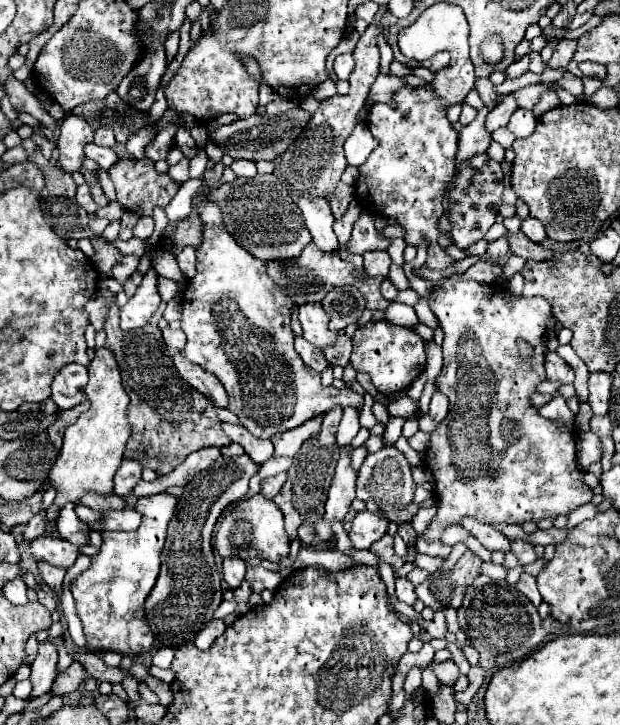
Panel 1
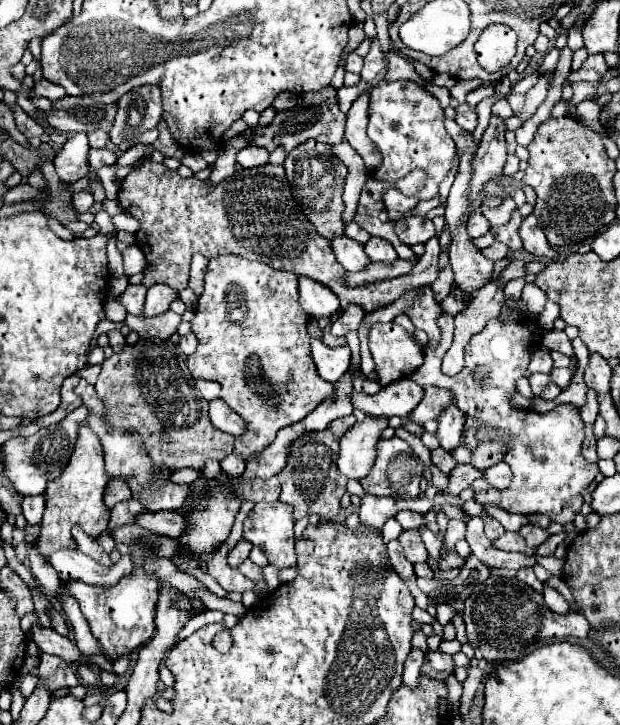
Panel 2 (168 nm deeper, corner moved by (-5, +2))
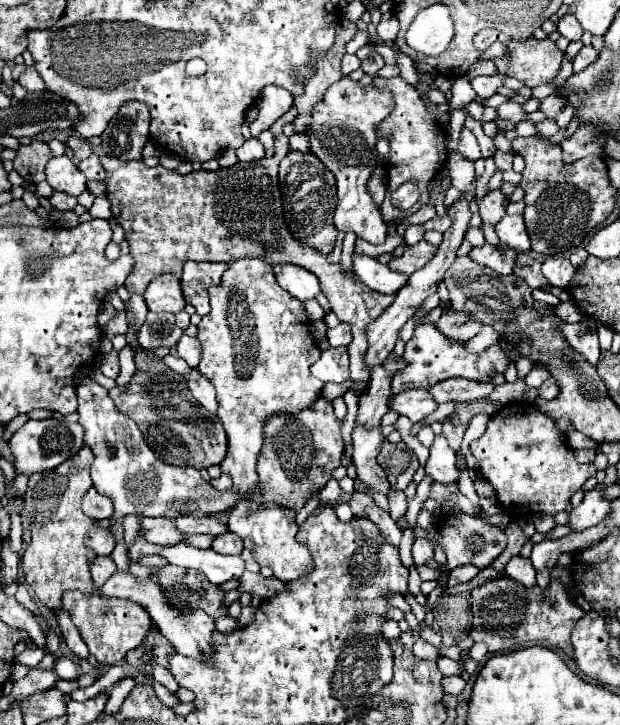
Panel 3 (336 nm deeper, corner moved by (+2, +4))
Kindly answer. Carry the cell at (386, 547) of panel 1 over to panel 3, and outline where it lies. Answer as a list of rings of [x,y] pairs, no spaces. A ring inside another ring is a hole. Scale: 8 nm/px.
[[[416,539],[414,545],[412,545],[412,559],[416,565],[422,565],[426,563],[428,559],[432,559],[434,553],[432,553],[432,547],[426,539]]]

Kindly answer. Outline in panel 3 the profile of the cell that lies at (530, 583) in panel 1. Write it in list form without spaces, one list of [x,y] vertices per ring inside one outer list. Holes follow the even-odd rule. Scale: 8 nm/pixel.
[[[512,557],[506,565],[506,575],[516,579],[518,583],[522,583],[524,587],[534,587],[536,585],[536,571],[534,571],[530,559]]]

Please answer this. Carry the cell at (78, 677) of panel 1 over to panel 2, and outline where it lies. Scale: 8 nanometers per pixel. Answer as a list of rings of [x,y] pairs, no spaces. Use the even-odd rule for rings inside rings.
[[[43,653],[37,669],[39,669],[37,677],[39,677],[39,681],[43,681],[43,685],[47,687],[49,693],[53,693],[61,687],[75,687],[79,683],[73,669],[69,665],[65,665],[65,661],[61,657]]]

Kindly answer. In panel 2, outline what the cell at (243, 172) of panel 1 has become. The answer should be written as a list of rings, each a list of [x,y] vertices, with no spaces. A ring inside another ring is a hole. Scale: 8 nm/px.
[[[249,145],[245,149],[239,151],[237,155],[237,161],[243,165],[243,167],[257,167],[257,165],[265,165],[269,161],[269,151],[263,149],[263,147],[255,147],[255,145]]]

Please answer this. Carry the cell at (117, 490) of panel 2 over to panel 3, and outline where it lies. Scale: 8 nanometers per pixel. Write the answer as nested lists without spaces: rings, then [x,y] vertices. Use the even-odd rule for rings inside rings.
[[[90,487],[90,491],[82,499],[82,511],[92,519],[100,521],[100,519],[110,519],[114,507],[106,495],[100,495],[94,487]]]

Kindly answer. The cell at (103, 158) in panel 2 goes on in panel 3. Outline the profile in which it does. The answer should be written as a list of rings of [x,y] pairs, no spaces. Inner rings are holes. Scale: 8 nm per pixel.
[[[92,153],[88,159],[80,161],[78,169],[86,175],[86,179],[106,179],[106,171],[104,171],[104,167],[100,165],[100,157],[94,155],[94,153]]]

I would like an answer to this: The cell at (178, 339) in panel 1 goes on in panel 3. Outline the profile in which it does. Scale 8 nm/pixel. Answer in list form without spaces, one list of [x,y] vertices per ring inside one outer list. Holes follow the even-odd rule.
[[[182,335],[182,339],[176,345],[178,357],[182,357],[190,367],[196,367],[200,363],[200,341],[196,337]]]

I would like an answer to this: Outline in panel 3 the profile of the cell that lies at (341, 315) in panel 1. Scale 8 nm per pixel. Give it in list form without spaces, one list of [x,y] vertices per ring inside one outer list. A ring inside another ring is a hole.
[[[338,323],[338,327],[328,329],[328,343],[330,347],[346,347],[352,341],[352,333],[348,323]]]

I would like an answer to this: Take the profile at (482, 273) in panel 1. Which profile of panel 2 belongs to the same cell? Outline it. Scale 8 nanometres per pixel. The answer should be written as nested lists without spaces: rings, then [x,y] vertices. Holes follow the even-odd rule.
[[[514,259],[511,264],[500,273],[497,283],[499,283],[499,285],[506,285],[513,279],[524,278],[526,276],[524,271],[525,265],[527,265],[527,261]]]

